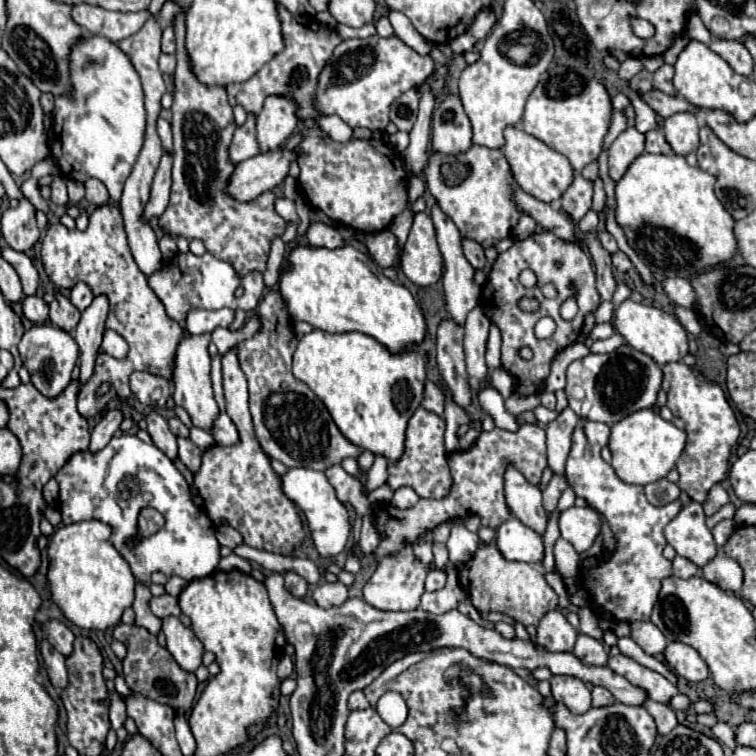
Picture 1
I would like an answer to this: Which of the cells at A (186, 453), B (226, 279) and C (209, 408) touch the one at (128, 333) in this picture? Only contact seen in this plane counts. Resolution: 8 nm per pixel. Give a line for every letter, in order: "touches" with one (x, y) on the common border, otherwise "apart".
A: apart
B: touches (162, 303)
C: touches (174, 359)

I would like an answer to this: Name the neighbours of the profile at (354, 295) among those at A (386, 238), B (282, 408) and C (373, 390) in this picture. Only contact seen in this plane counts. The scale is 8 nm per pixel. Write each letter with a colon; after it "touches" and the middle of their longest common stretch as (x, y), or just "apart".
A: touches (372, 260)
B: touches (284, 303)
C: touches (367, 335)

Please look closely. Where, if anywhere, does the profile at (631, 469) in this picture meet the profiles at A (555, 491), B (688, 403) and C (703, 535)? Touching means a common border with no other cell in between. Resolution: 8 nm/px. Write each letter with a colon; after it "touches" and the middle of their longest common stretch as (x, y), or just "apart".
A: apart
B: touches (684, 443)
C: apart

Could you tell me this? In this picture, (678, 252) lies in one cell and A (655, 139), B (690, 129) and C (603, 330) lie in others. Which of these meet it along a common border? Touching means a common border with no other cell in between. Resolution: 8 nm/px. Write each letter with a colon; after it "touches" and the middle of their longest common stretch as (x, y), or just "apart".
A: touches (657, 154)
B: touches (678, 155)
C: apart

